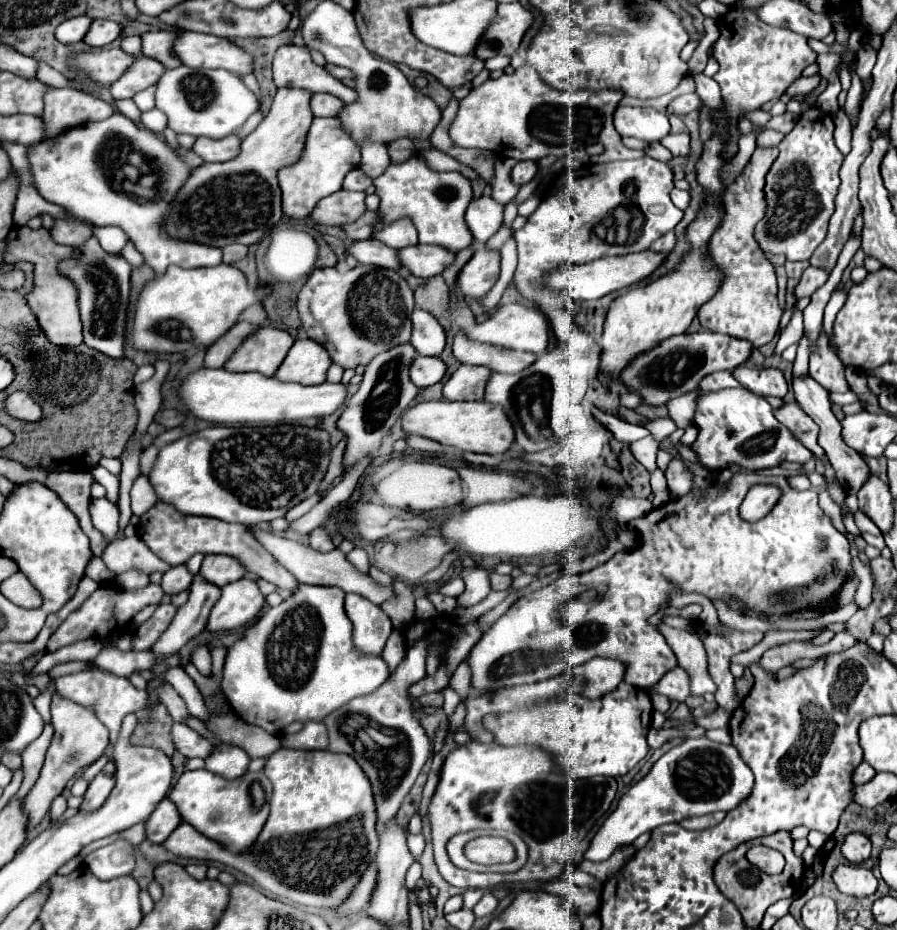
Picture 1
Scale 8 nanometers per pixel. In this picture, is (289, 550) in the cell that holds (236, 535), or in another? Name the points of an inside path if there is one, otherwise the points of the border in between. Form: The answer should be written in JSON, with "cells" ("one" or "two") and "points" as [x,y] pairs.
{"cells":"two","points":[[246,526],[246,530],[250,531],[251,535],[254,535],[255,539],[258,539],[259,543],[278,560],[280,566],[285,567],[295,577]]}

